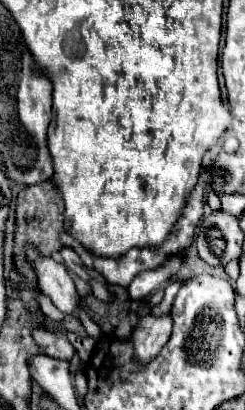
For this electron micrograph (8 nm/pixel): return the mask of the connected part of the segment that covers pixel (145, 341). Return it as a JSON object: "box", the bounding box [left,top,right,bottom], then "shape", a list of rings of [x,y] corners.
{"box":[134,313,174,361],"shape":[[[170,313],[162,317],[146,315],[144,319],[138,319],[138,329],[134,333],[136,357],[140,361],[154,359],[160,353],[160,349],[166,345],[166,341],[170,339],[172,325],[174,323],[172,323]]]}

